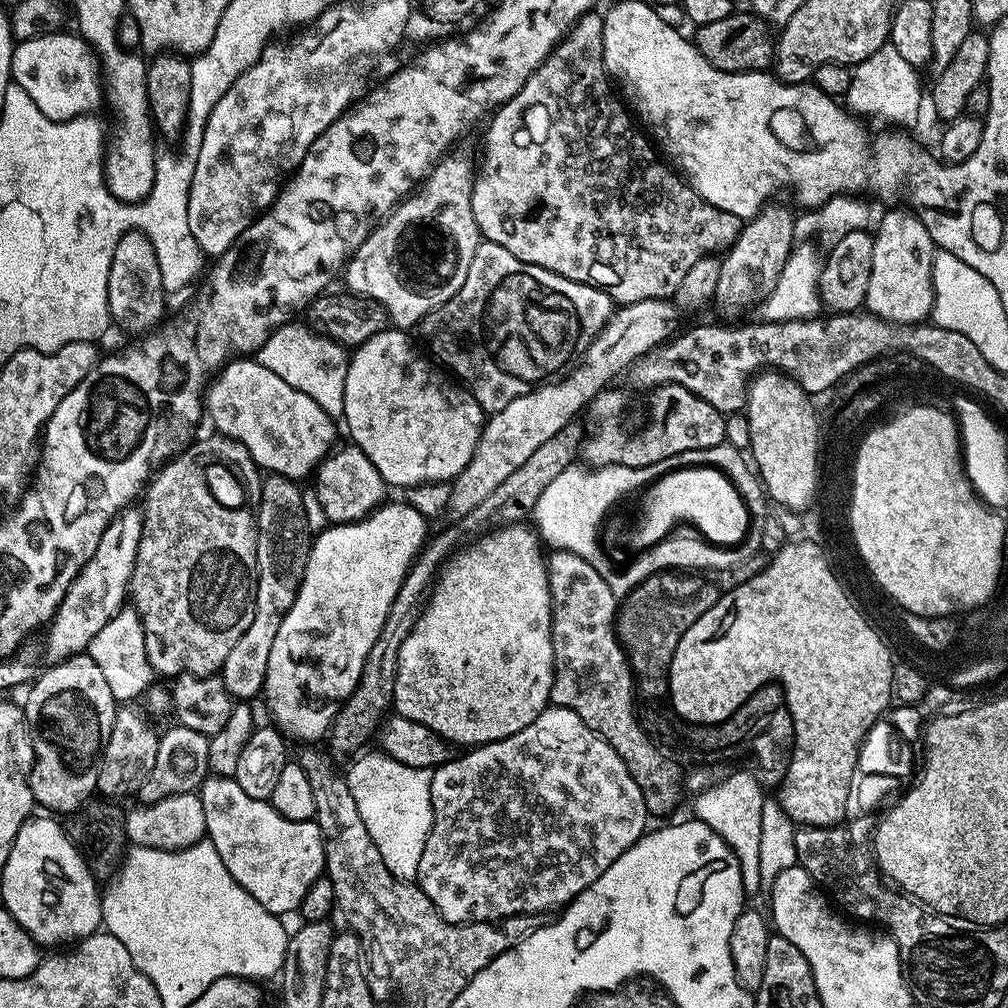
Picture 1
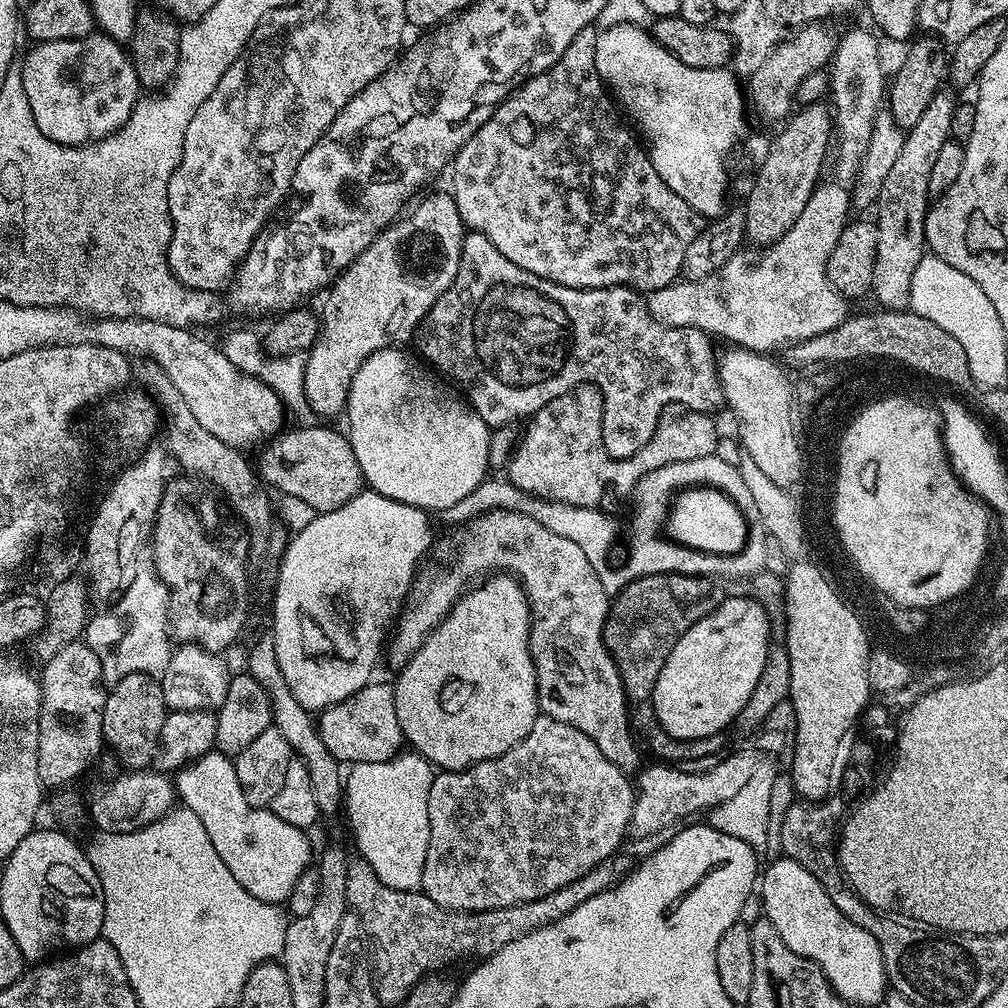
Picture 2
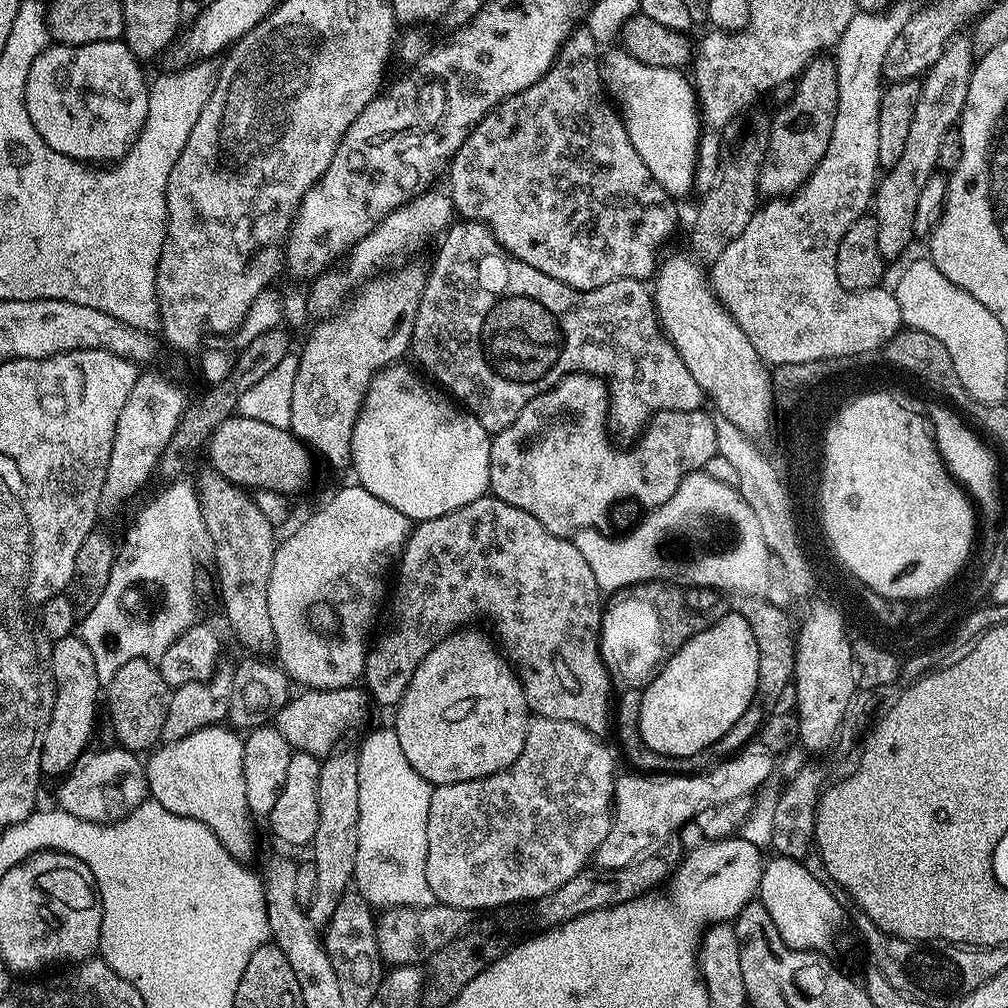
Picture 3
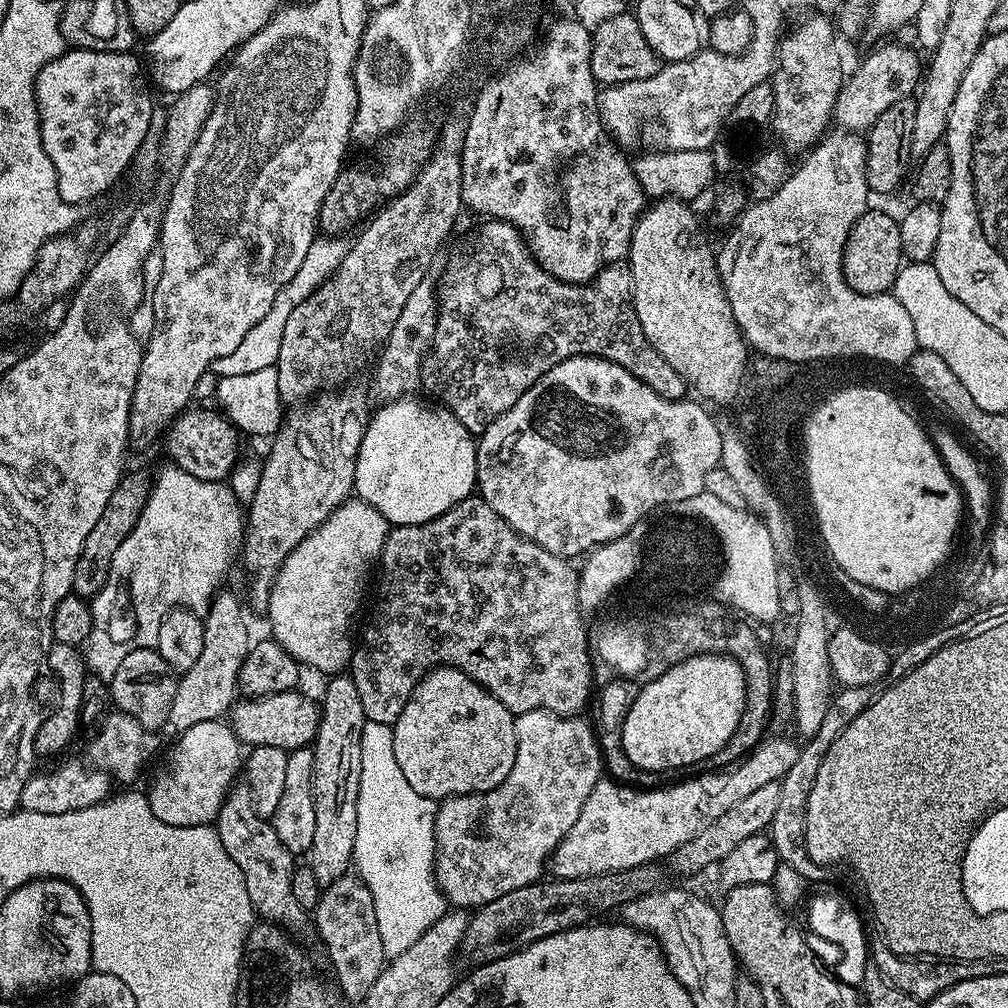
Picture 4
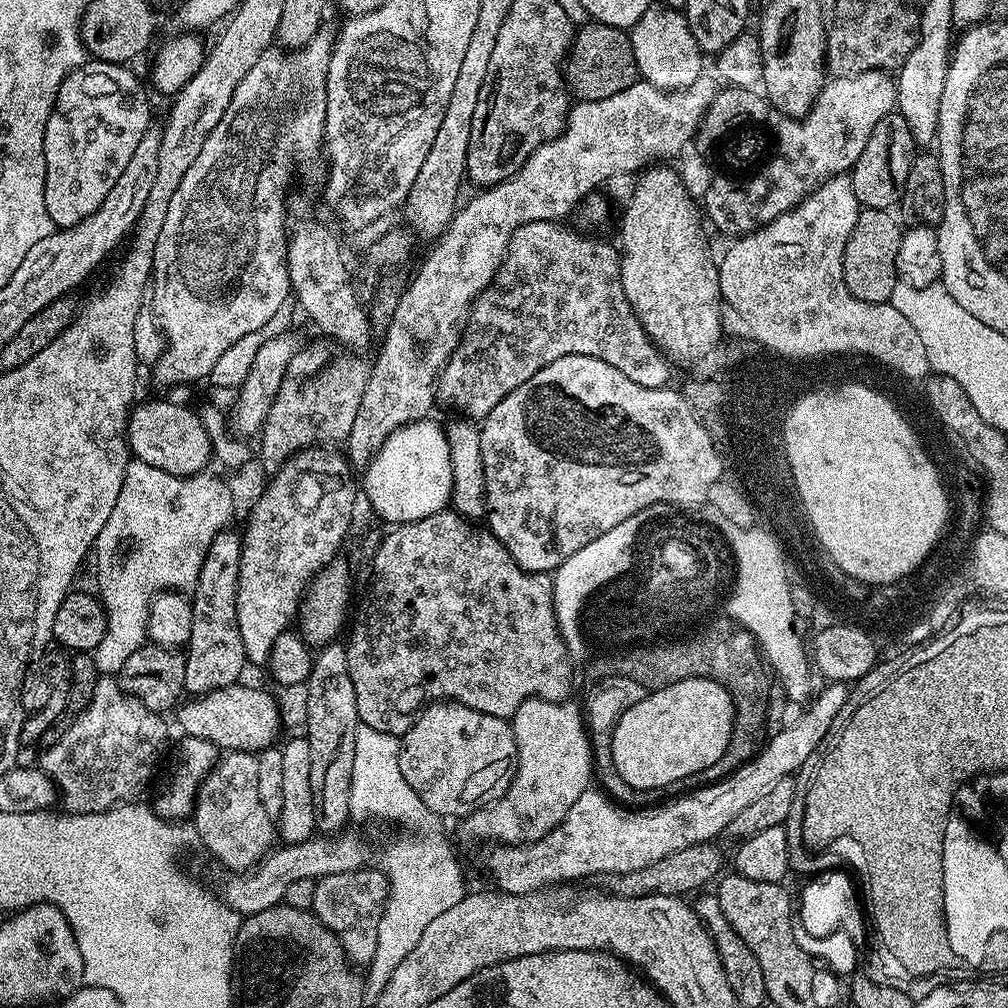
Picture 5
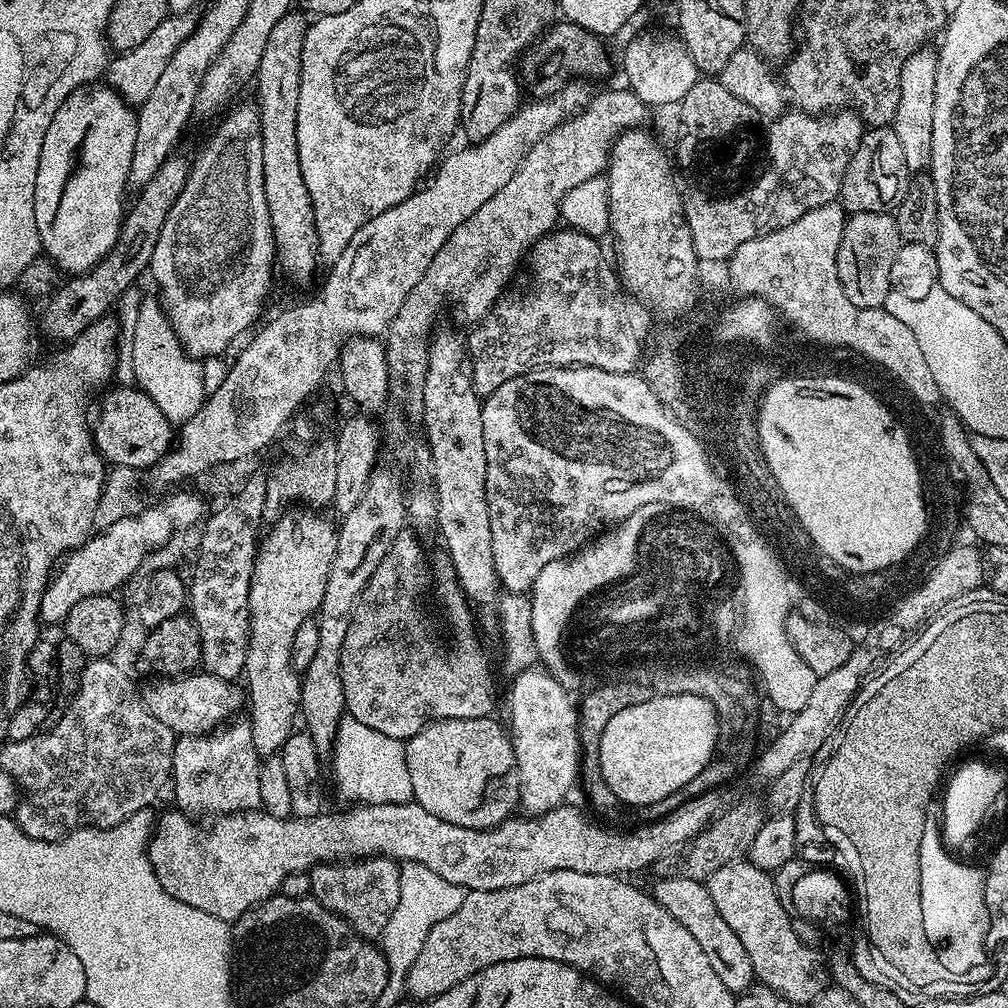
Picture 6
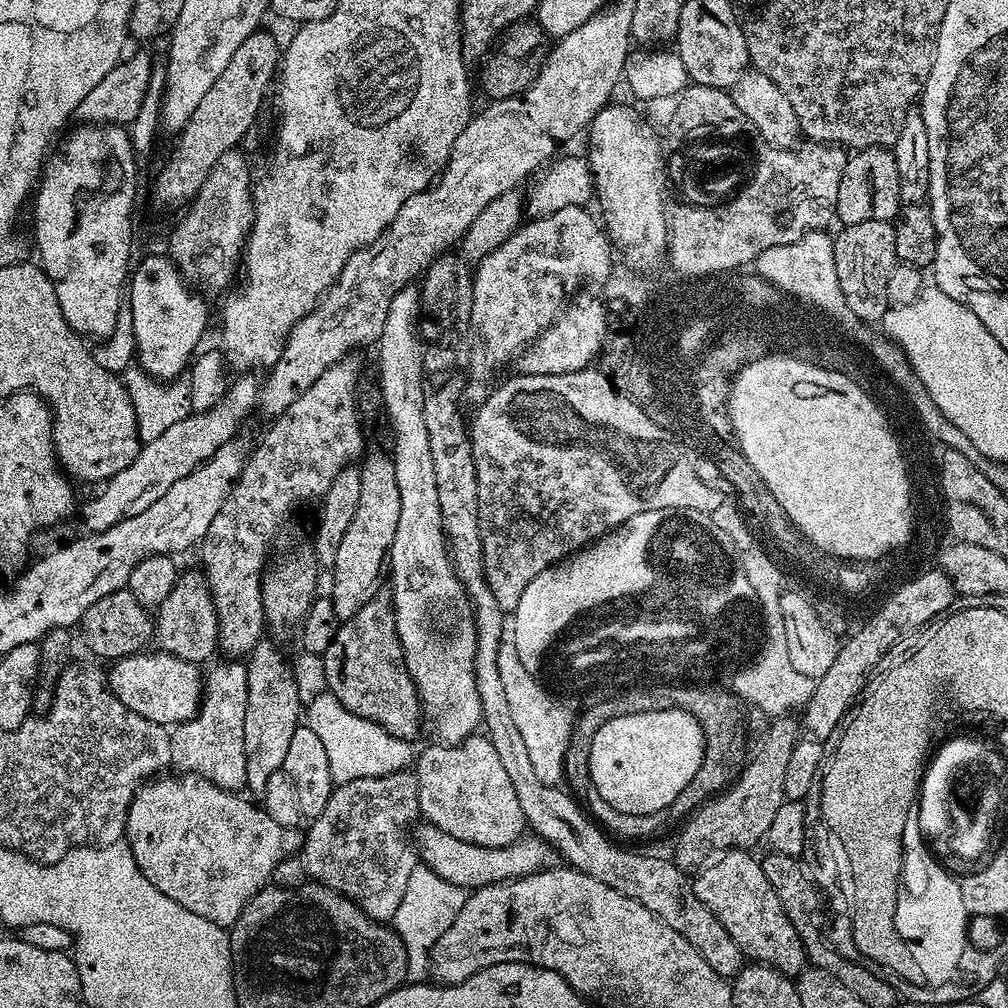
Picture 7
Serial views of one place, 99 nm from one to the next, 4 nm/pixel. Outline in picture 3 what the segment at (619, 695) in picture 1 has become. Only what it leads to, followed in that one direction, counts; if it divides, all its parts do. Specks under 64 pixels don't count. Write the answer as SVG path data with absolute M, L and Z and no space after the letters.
M486 494L458 510L450 510L450 514L442 514L433 520L419 521L409 531L408 541L404 543L404 548L399 554L398 567L395 569L395 572L396 585L393 588L391 585L390 599L386 604L386 612L388 608L388 625L385 626L384 633L377 640L375 637L371 641L368 657L364 663L362 684L369 697L375 703L377 700L378 703L389 704L389 706L399 704L402 694L406 690L414 670L422 662L422 658L426 658L426 654L430 654L430 650L434 650L434 646L438 646L440 640L444 640L454 632L461 631L467 625L464 623L467 620L474 619L477 612L480 616L489 616L492 619L492 624L496 627L497 637L495 636L495 639L502 645L503 651L506 653L507 659L510 661L516 675L520 677L520 682L524 686L526 702L529 709L536 716L574 722L598 737L603 737L607 728L609 731L610 704L608 708L608 695L614 691L614 685L608 675L608 667L604 665L600 642L599 630L600 617L602 615L602 600L600 604L600 599L602 599L602 593L600 587L594 582L594 574L590 571L586 558L582 558L581 552L578 551L578 546L571 539L550 534L550 530L546 530L546 526L542 526L542 522L538 522L538 518L534 518L532 514L526 514L526 510L518 510L518 506L510 506L510 502L502 502L497 496Z

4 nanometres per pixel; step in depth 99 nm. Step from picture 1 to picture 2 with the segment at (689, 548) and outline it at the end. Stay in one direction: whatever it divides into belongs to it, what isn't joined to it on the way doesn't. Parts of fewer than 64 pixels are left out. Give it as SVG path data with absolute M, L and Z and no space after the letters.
M715 454L706 458L690 458L690 462L672 462L670 466L662 466L658 470L648 472L640 479L634 489L636 496L636 509L632 512L630 523L636 528L636 542L634 542L634 556L632 562L628 564L626 570L616 572L608 570L610 566L604 558L614 556L614 544L612 544L612 534L610 528L618 523L616 516L607 516L600 512L599 507L583 508L573 504L559 504L556 500L547 498L533 498L531 495L522 493L514 487L507 478L492 480L486 478L480 483L470 497L470 508L473 513L492 512L495 508L505 508L511 512L525 512L528 516L533 516L546 530L554 530L554 534L562 534L562 538L570 538L570 542L576 543L581 550L586 553L586 558L590 561L590 566L598 574L602 586L610 594L619 593L621 588L625 588L631 580L637 580L640 576L659 576L661 574L673 574L680 568L680 563L684 560L684 568L688 572L713 572L714 577L728 576L753 576L764 567L765 543L767 537L759 537L757 533L760 526L760 519L757 515L756 505L749 495L745 482L742 482L742 502L748 512L748 522L750 526L744 528L744 538L746 538L746 554L742 558L710 558L714 554L708 554L706 550L684 550L678 546L676 538L672 536L662 536L662 540L654 540L654 528L658 526L658 516L664 508L666 498L670 496L670 490L680 484L680 482L692 482L692 480L712 480L714 474L726 474L726 480L743 480L741 469L737 466L724 462Z

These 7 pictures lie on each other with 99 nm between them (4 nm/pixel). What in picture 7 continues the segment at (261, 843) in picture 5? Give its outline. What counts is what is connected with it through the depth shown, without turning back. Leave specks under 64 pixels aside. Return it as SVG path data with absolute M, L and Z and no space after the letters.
M239 659L221 661L221 664L213 663L213 668L203 677L196 716L171 729L168 738L171 767L184 774L206 778L220 788L240 790L246 780L244 719L248 705L248 670Z

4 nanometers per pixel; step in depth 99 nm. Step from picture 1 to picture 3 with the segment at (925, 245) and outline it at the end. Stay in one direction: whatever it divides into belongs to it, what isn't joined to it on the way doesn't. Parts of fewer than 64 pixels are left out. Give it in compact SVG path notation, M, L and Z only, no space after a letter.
M957 34L944 45L938 62L920 80L918 106L914 106L914 122L902 149L902 158L883 173L874 193L874 215L878 222L878 246L885 254L904 252L914 240L915 206L921 197L922 186L938 168L938 146L950 129L957 127L970 90L974 67L972 41L967 35Z

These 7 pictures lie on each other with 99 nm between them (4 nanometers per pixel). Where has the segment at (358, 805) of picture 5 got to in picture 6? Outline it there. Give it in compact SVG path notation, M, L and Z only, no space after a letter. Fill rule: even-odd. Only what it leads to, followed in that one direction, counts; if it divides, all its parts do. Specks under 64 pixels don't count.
M345 715L336 731L336 743L332 745L330 761L332 772L336 775L336 788L345 796L348 802L360 804L406 804L412 800L410 786L410 770L406 770L406 754L404 744L394 738L386 738L386 734L378 734L378 730L370 730L358 722L353 716ZM409 860L400 864L398 906L394 906L394 914L390 914L390 922L386 922L384 935L378 940L388 963L389 993L405 991L404 979L410 974L410 966L414 966L414 958L418 958L418 953L426 942L426 934L430 934L430 930L438 926L442 918L450 918L450 914L454 914L454 910L462 906L465 895L465 889L446 882L446 878L438 878L434 870L418 862Z

